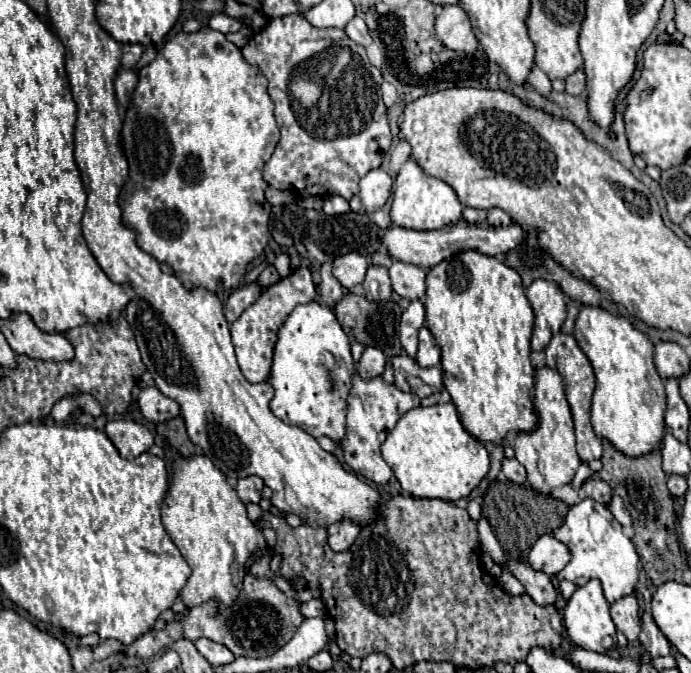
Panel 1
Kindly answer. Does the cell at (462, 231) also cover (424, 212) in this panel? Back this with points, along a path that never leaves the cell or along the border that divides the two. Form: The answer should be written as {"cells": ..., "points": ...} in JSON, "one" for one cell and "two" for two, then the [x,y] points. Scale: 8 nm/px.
{"cells":"two","points":[[393,224],[405,227],[406,229],[413,229],[414,231],[433,231],[446,227],[446,225],[453,225],[463,218]]}

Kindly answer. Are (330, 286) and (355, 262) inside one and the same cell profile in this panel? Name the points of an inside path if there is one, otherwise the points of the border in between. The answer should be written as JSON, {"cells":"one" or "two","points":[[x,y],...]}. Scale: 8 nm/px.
{"cells":"two","points":[[333,263],[334,277],[336,277],[336,279],[338,279],[338,281],[340,281],[340,283],[345,287],[346,292]]}

